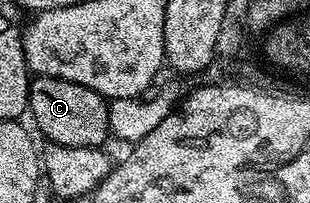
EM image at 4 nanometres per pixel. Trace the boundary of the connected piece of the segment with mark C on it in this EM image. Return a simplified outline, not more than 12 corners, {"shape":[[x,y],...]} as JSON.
{"shape":[[36,76],[28,112],[45,141],[99,148],[109,101]]}

